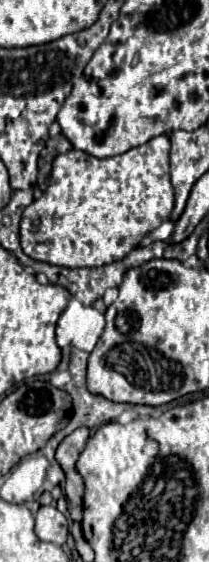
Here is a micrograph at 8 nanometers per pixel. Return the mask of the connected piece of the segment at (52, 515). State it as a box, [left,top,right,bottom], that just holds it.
[36,505,68,545]

